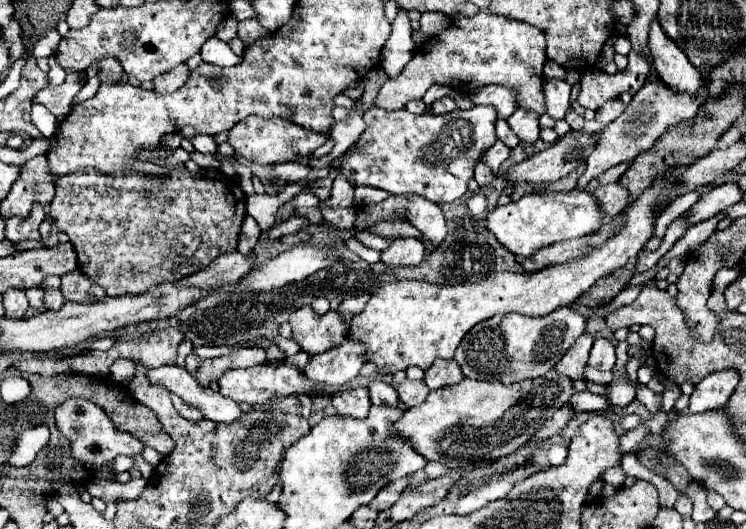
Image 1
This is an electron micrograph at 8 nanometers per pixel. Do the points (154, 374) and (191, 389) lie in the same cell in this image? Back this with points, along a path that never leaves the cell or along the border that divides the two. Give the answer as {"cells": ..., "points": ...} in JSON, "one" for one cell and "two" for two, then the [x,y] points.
{"cells":"one","points":[[175,377]]}

